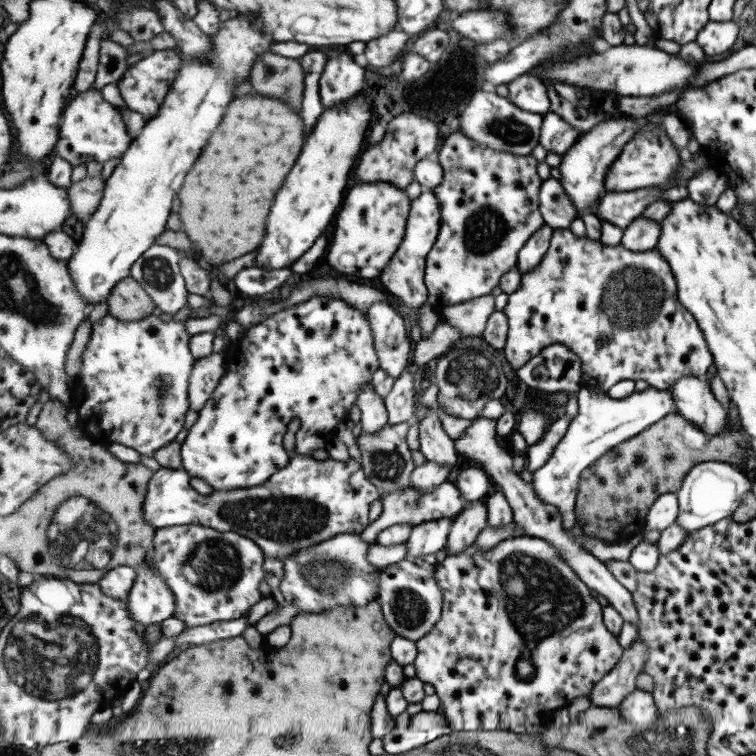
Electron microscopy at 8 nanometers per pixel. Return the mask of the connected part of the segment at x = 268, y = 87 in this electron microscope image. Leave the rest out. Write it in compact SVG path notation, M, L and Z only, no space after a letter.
M266 52L251 69L251 83L256 92L271 98L287 100L302 108L305 92L305 69L298 58L287 58Z

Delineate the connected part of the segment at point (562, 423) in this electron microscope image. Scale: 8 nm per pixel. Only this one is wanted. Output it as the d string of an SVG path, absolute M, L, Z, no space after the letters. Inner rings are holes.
M562 413L560 418L553 422L547 434L537 444L530 446L528 452L524 454L526 457L526 470L535 472L549 462L555 448L558 447L558 444L568 431L572 420L573 418Z

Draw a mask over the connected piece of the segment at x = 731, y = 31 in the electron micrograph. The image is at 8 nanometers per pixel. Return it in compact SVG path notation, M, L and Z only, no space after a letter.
M710 21L697 38L703 51L714 58L735 46L739 38L739 26L735 22Z

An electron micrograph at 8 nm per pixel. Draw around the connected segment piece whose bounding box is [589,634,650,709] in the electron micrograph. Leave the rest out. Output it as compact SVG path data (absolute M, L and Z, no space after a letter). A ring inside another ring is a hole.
M639 634L631 648L624 650L619 663L608 675L605 675L593 688L589 701L595 707L617 708L623 699L637 689L637 678L644 670L650 652L648 644Z

